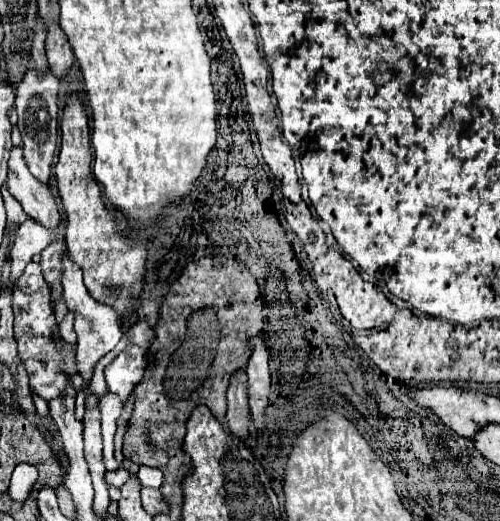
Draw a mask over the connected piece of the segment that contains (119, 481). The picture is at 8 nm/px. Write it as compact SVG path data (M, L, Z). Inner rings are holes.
M126 469L106 471L104 479L106 479L106 483L108 483L108 485L112 485L112 487L122 487L122 485L130 479L130 471L126 471Z

